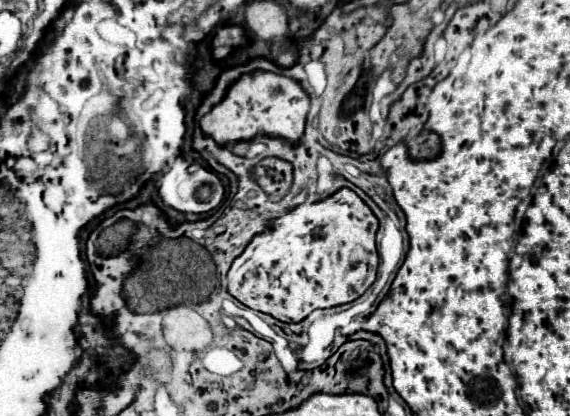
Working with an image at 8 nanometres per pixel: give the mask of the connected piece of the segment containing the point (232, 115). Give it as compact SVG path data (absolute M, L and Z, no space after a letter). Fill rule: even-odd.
M252 71L242 75L228 87L224 99L214 105L204 115L204 119L200 119L200 127L202 135L214 139L220 147L232 147L238 141L252 141L258 135L284 139L292 143L292 147L298 147L304 135L308 111L310 97L296 79L282 77L270 71ZM276 89L282 89L282 93L276 93Z

